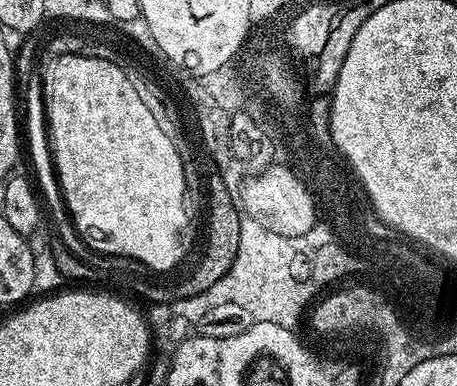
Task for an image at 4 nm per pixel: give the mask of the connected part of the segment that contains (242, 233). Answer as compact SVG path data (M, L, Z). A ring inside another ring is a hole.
M243 217L239 224L239 246L230 270L202 294L196 295L194 298L176 300L174 305L176 316L192 324L198 322L210 308L218 306L218 304L233 302L245 307L255 321L274 322L275 325L283 328L295 329L304 310L306 312L311 305L311 287L305 283L295 283L292 287L289 285L286 285L287 287L278 286L274 290L276 295L271 298L270 304L268 304L267 296L264 295L264 268L280 269L280 272L288 269L288 257L293 253L291 246L286 244L287 238L287 236L274 234L272 230L262 226L252 217Z

